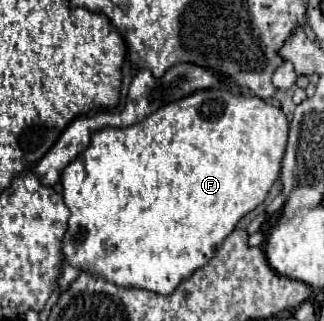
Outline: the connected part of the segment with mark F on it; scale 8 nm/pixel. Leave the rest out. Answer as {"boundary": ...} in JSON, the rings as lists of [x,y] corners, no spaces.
{"boundary":[[[227,88],[195,92],[183,100],[177,100],[177,102],[171,102],[171,104],[159,108],[157,112],[149,114],[147,118],[143,118],[141,122],[131,124],[131,126],[95,130],[91,134],[89,146],[81,152],[81,162],[77,156],[73,162],[67,164],[67,168],[61,174],[61,184],[65,182],[63,200],[65,200],[67,208],[71,210],[69,226],[67,226],[67,232],[61,242],[63,262],[67,262],[79,270],[91,272],[95,276],[101,276],[107,282],[115,282],[117,286],[143,288],[143,290],[151,290],[157,294],[171,294],[179,286],[179,282],[183,282],[195,270],[205,266],[215,256],[215,250],[221,246],[221,242],[233,232],[237,222],[245,214],[253,212],[267,198],[269,190],[273,188],[273,184],[281,172],[281,160],[285,154],[285,146],[287,146],[287,132],[289,132],[289,122],[281,108],[275,108],[273,104],[269,104],[261,98],[255,98],[251,94],[237,94]]]}

